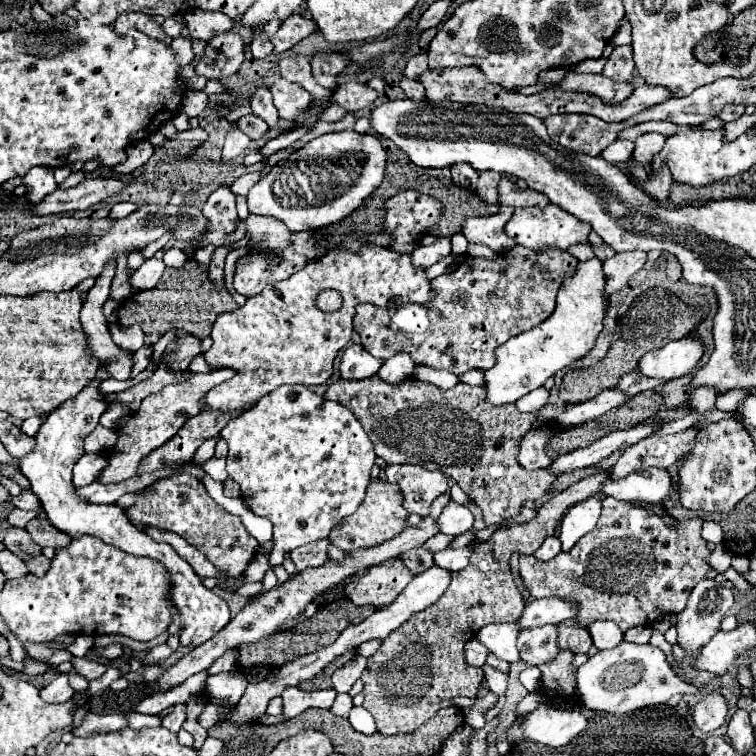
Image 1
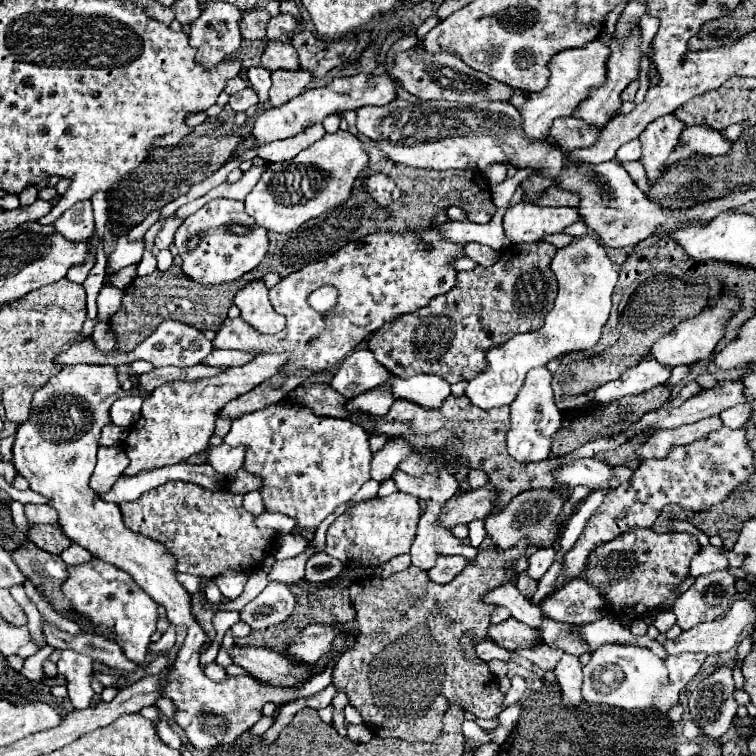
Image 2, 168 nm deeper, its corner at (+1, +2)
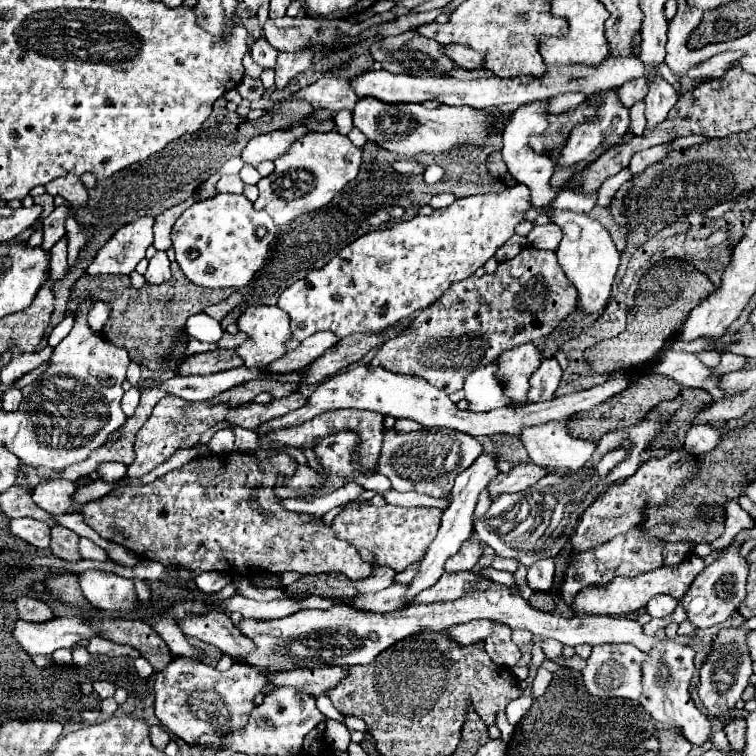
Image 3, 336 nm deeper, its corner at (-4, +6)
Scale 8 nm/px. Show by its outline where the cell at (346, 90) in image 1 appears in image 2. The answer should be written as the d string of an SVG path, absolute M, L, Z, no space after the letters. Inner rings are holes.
M356 74L350 78L336 78L324 88L304 90L300 96L296 96L288 104L284 104L280 108L270 108L270 110L262 112L260 116L256 116L254 126L252 126L252 136L256 138L256 146L264 146L274 140L290 138L298 132L302 132L304 128L308 128L316 122L322 122L330 114L340 114L344 110L358 110L366 104L384 106L396 98L398 98L398 86L386 74Z

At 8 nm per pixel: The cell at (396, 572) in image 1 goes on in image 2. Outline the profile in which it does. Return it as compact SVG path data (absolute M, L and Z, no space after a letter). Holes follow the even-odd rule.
M520 540L514 548L502 550L480 550L478 558L470 562L450 584L438 586L426 578L426 572L410 566L404 572L392 574L390 578L368 578L358 580L350 586L350 600L356 608L356 626L360 638L354 648L342 654L332 670L332 684L338 692L348 696L348 704L354 706L364 724L380 738L398 738L408 742L434 742L442 734L442 716L452 704L462 704L464 710L476 718L494 718L504 710L504 694L498 690L498 680L490 672L486 662L468 660L462 652L460 638L464 634L476 634L476 642L486 638L490 626L490 614L494 606L482 602L482 594L494 586L510 582L506 564L524 556L526 540Z

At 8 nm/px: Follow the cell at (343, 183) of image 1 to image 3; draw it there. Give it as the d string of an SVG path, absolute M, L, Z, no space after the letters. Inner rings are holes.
M337 130L311 132L299 138L287 154L275 160L275 170L257 182L259 198L255 200L257 210L265 210L275 224L289 224L297 216L327 206L341 188L351 182L363 162L361 148L353 146L351 140Z

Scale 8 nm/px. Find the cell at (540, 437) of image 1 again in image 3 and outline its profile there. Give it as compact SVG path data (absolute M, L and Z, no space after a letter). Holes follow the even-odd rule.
M545 358L541 366L531 374L529 378L529 392L527 392L527 402L545 402L553 400L555 392L561 382L561 368L555 358Z

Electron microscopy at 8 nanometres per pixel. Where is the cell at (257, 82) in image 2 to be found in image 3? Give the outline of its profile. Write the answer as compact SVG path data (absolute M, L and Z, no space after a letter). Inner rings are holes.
M265 38L255 40L253 46L251 46L251 58L253 58L263 70L275 68L275 58L277 58L277 54L279 54L279 52L277 52Z

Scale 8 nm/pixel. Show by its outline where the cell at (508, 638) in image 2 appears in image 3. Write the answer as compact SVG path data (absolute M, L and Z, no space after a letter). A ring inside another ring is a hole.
M471 620L467 624L457 624L457 626L449 628L447 632L459 644L467 646L467 644L475 644L475 642L491 636L493 634L493 624L495 624L493 620Z

